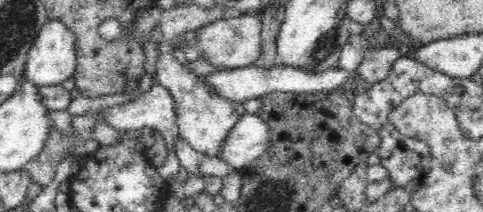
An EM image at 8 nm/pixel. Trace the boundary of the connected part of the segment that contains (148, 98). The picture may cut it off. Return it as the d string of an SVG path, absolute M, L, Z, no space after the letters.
M157 81L149 90L141 93L137 99L111 107L111 109L107 111L105 118L107 118L107 124L115 128L117 133L131 131L139 132L145 127L157 130L157 132L161 134L163 140L165 140L167 150L166 161L162 167L157 169L157 173L159 173L159 176L164 180L170 182L176 181L181 171L181 164L175 152L175 143L177 143L180 138L179 126L177 126L175 98L172 97L164 85L161 85Z

